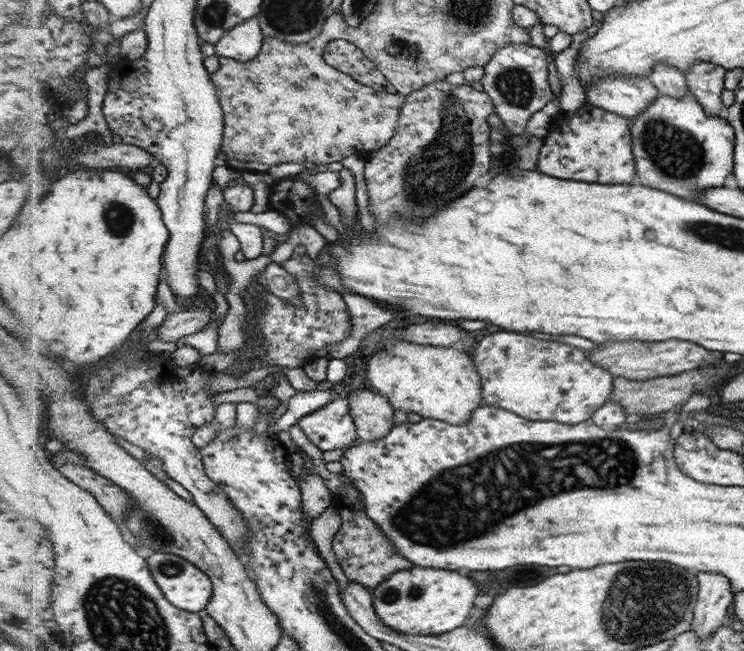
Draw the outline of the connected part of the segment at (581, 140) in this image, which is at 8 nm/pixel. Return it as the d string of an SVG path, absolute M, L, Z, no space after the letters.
M584 103L574 114L564 116L563 122L554 126L544 138L539 150L538 171L564 180L600 183L607 185L630 184L637 174L630 120L614 114L592 103Z

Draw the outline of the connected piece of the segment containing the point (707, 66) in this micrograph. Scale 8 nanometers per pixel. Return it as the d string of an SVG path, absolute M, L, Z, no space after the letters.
M696 61L685 72L689 92L702 103L709 115L718 115L722 111L720 94L724 90L724 74L726 69L719 64L708 61Z

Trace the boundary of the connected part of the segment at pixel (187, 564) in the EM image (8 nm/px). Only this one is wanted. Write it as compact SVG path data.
M154 552L148 558L152 572L169 599L181 610L207 610L215 593L215 583L207 571L178 554Z

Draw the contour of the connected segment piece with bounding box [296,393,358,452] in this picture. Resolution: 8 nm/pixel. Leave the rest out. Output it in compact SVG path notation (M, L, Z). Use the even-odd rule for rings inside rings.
M345 393L324 408L300 418L296 426L300 426L308 440L323 452L344 448L358 440Z

